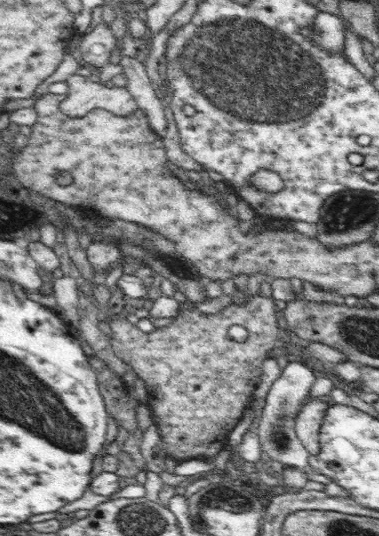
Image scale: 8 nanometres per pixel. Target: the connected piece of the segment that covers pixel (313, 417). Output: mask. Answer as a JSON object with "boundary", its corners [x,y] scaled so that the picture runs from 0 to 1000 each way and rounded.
{"boundary":[[[826,744],[810,750],[810,756],[799,756],[794,767],[784,771],[776,802],[789,823],[821,851],[842,849],[842,804],[871,756],[879,752],[855,752],[842,744]]]}

